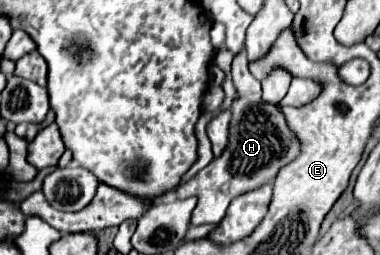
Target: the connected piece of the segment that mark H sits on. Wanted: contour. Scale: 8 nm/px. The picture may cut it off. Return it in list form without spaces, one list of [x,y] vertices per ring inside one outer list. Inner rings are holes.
[[[246,51],[234,57],[232,61],[232,83],[236,89],[236,99],[232,101],[232,117],[230,117],[230,135],[226,151],[216,157],[210,165],[198,171],[188,183],[176,189],[176,197],[186,199],[196,195],[198,205],[192,211],[192,225],[218,225],[226,209],[230,207],[232,199],[254,191],[266,183],[274,183],[280,167],[290,163],[300,155],[300,143],[294,131],[290,131],[286,117],[278,109],[278,105],[266,103],[262,99],[260,81],[254,79],[248,71],[248,57]]]

